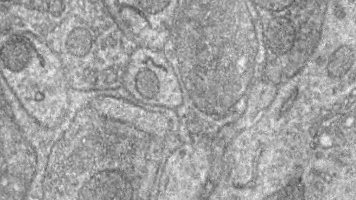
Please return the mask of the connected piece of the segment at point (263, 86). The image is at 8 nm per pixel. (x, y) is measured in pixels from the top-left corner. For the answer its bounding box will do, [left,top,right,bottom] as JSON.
[233,79,278,133]

